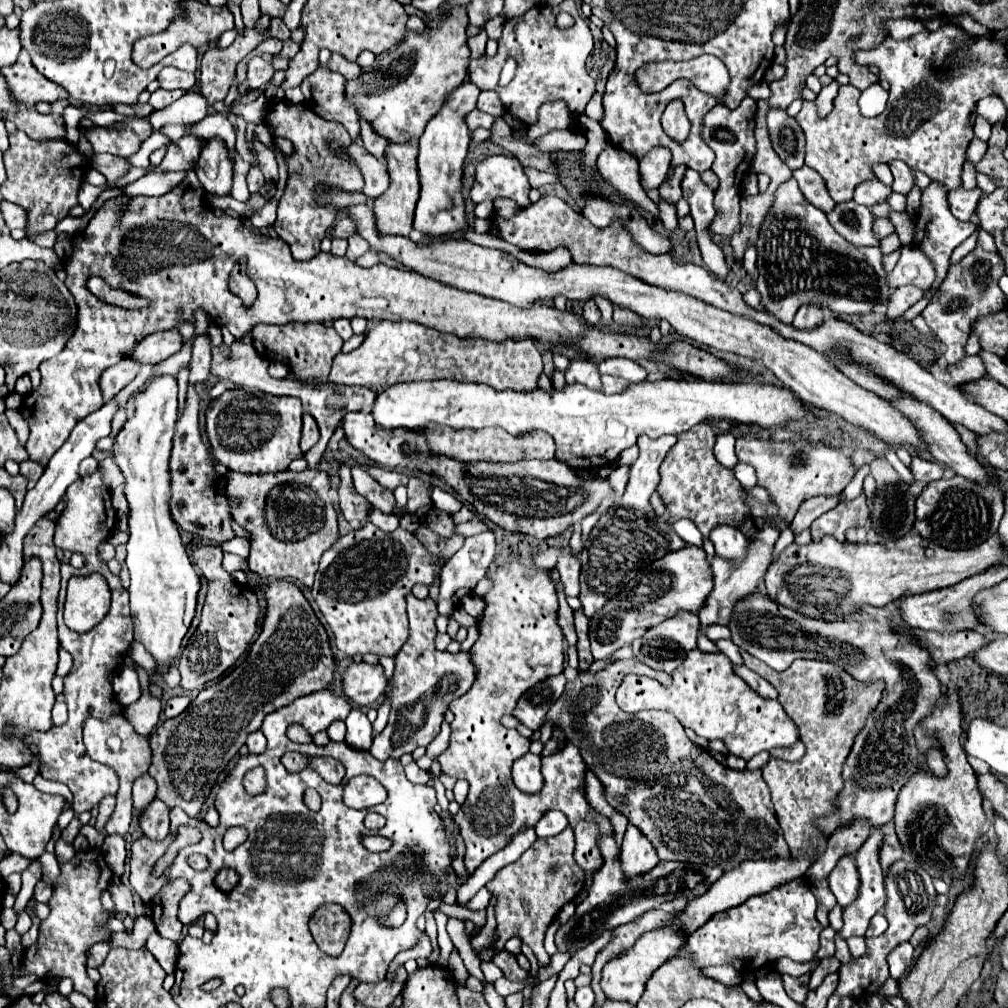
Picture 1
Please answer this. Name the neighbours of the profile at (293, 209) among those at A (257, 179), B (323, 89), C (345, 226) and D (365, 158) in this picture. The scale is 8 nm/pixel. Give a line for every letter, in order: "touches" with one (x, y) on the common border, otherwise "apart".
A: apart
B: touches (330, 120)
C: touches (333, 223)
D: touches (356, 163)

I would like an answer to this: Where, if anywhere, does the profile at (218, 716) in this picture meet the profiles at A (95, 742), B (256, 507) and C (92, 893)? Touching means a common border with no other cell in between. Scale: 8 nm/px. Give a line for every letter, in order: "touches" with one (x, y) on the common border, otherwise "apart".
A: touches (151, 753)
B: touches (275, 578)
C: apart

